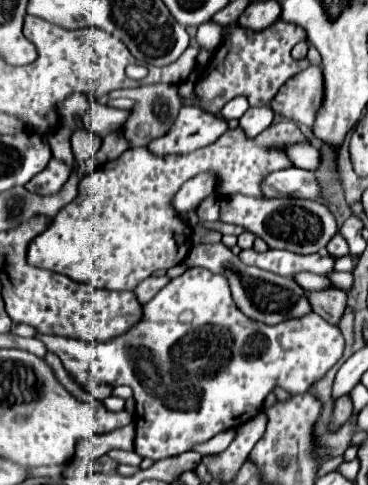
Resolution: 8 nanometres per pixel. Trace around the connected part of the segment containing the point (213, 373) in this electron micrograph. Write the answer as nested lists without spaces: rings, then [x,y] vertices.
[[[192,267],[180,277],[172,279],[164,289],[156,293],[156,297],[142,305],[142,323],[130,327],[130,331],[110,339],[108,343],[92,343],[42,333],[36,333],[36,337],[46,343],[46,349],[50,353],[60,357],[62,365],[78,385],[86,387],[94,381],[96,385],[110,387],[128,385],[134,391],[134,451],[152,461],[192,451],[196,445],[206,443],[214,435],[246,423],[248,419],[260,413],[266,395],[274,387],[282,387],[288,393],[306,393],[316,379],[320,379],[330,367],[336,365],[344,351],[344,339],[340,329],[336,325],[326,323],[316,313],[272,327],[248,319],[232,301],[228,281],[222,275],[200,267]]]

